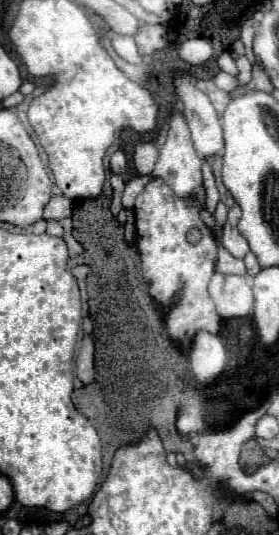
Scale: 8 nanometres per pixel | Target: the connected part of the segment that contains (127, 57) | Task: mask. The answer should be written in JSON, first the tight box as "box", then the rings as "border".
{"box":[110,33,144,63],"border":[[[112,33],[110,35],[110,41],[112,41],[112,49],[128,63],[144,63],[144,57],[136,51],[136,45],[134,45],[134,39],[128,37],[128,35],[118,35],[118,33]]]}

